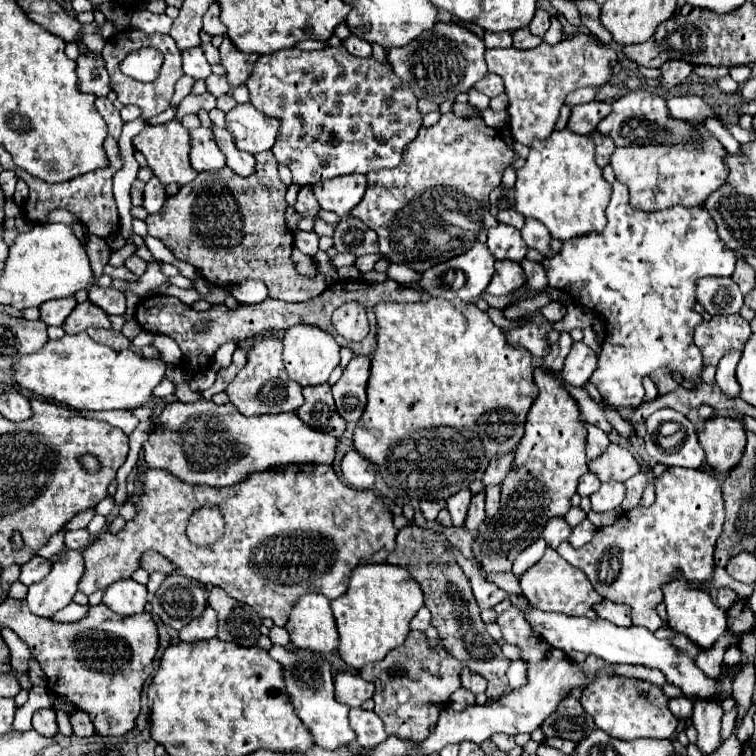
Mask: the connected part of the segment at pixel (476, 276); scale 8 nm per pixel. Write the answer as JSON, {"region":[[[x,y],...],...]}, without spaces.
{"region":[[[478,242],[468,252],[422,272],[422,280],[418,284],[424,286],[430,296],[438,296],[438,298],[446,298],[446,300],[460,298],[464,302],[470,302],[476,296],[480,296],[486,290],[486,286],[490,284],[492,274],[494,274],[494,262],[496,260],[494,260],[492,252],[486,248],[486,244]]]}

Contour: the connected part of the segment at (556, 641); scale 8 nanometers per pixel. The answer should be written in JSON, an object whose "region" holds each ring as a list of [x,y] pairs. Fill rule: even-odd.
{"region":[[[528,606],[528,610],[522,610],[530,626],[540,632],[540,636],[554,648],[570,654],[572,650],[582,652],[582,654],[594,654],[602,658],[604,662],[610,664],[636,664],[636,666],[648,666],[648,668],[658,668],[664,676],[666,682],[674,684],[680,688],[680,692],[694,700],[714,700],[718,686],[714,678],[708,678],[696,664],[690,660],[690,656],[682,656],[668,640],[658,640],[650,630],[640,628],[640,626],[630,626],[630,628],[620,628],[616,624],[610,624],[602,618],[574,618],[566,614],[554,614],[554,612],[540,612],[534,606]]]}

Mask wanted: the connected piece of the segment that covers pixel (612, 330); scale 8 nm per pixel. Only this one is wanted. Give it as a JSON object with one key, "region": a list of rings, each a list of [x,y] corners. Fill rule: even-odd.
{"region":[[[620,182],[612,184],[612,200],[606,208],[608,224],[602,232],[590,232],[562,242],[560,252],[552,258],[544,258],[540,264],[546,270],[548,286],[566,290],[578,304],[594,306],[604,320],[604,342],[598,360],[598,368],[590,376],[598,392],[612,406],[638,406],[644,398],[642,378],[658,366],[670,366],[674,372],[682,372],[684,380],[694,380],[702,372],[702,354],[696,348],[692,334],[702,322],[702,316],[692,308],[696,304],[694,290],[696,280],[704,276],[732,276],[736,268],[736,254],[722,244],[712,216],[704,206],[696,208],[670,208],[656,212],[642,212],[628,204],[628,188]]]}

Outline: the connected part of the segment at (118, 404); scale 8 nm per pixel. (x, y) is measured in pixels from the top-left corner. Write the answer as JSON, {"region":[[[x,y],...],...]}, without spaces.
{"region":[[[86,332],[48,340],[38,352],[26,354],[14,364],[14,380],[34,396],[66,404],[74,410],[134,410],[152,398],[154,386],[164,378],[166,366],[160,358],[146,360],[134,350],[112,350],[96,344]]]}

